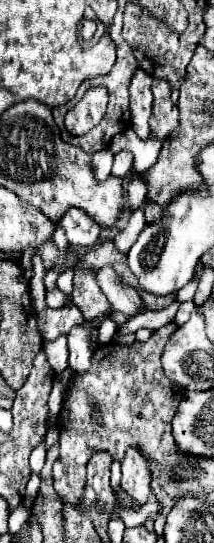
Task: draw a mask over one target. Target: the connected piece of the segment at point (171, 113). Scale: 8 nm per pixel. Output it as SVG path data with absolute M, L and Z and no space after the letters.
M165 78L153 80L153 118L151 118L151 136L167 138L179 126L179 110L177 104L171 102L171 86Z

